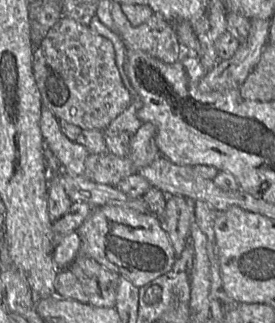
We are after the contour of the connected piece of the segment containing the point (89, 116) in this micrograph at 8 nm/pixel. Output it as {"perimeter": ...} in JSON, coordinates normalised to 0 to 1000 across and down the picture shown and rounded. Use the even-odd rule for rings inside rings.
{"perimeter":[[[225,50],[149,133],[127,142],[120,229],[156,328],[171,331],[211,372],[233,372],[295,399],[375,406],[473,316],[465,276],[451,266],[422,201],[407,133],[320,80],[302,80],[236,50]]]}

